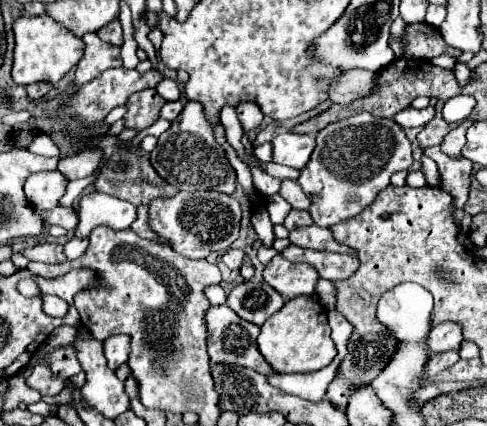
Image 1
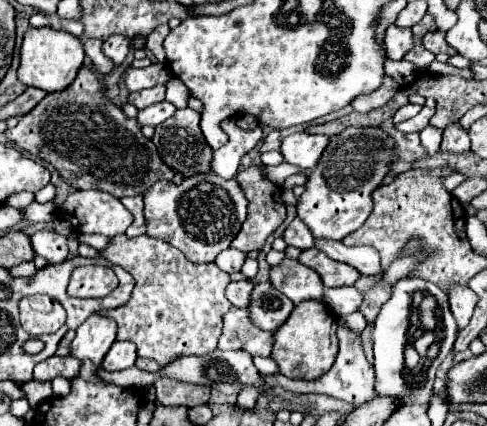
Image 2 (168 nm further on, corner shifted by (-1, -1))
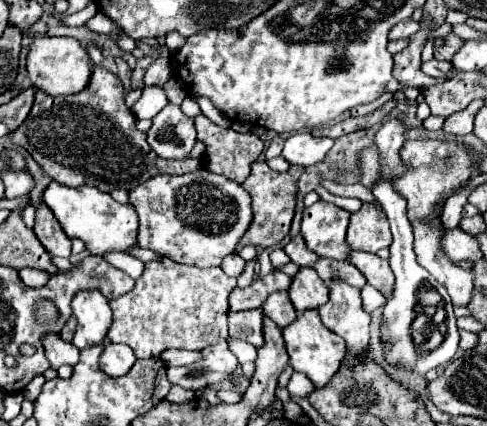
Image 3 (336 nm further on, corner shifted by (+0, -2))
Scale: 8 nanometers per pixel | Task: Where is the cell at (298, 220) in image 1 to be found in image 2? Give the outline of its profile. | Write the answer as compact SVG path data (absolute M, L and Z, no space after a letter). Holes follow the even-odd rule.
M294 218L290 222L290 226L284 230L284 236L282 238L286 240L286 244L296 246L300 250L312 248L312 244L314 244L314 236L310 234L310 228L302 220L298 220L298 218Z

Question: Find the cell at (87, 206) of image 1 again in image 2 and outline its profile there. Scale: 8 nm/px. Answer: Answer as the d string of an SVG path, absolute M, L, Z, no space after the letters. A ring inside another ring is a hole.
M74 190L60 208L60 218L68 220L76 232L116 236L132 224L132 214L108 192Z

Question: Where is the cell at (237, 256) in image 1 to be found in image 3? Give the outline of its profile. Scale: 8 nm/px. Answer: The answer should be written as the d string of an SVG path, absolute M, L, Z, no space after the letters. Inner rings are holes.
M231 253L223 259L223 265L221 269L229 275L229 277L239 277L243 273L243 267L245 267L245 261L237 255L237 253Z

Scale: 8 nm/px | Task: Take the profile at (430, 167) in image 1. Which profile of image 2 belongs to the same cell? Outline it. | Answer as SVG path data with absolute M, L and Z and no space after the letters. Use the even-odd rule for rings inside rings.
M426 126L422 132L420 132L420 140L422 140L422 146L426 148L426 154L432 156L438 152L438 146L440 146L440 138L442 138L442 130L434 128L434 126Z

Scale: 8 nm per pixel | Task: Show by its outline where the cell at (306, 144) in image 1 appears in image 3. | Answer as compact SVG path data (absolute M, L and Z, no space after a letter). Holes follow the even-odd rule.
M297 133L285 141L283 157L291 165L311 167L323 161L323 157L331 147L333 147L333 139L329 137L313 137L311 133Z

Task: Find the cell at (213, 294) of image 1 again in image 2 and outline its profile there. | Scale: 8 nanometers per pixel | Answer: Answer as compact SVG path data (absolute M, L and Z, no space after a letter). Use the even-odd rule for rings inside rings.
M242 280L242 282L230 282L226 288L226 298L232 302L232 306L238 308L246 308L250 302L250 292L252 292L254 284L250 280Z

